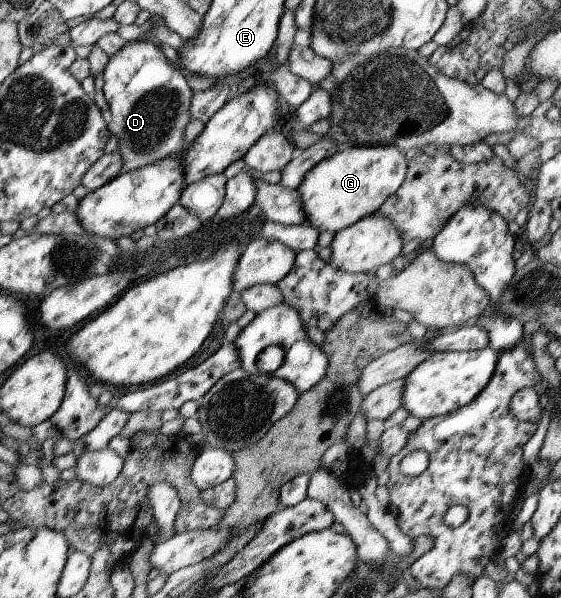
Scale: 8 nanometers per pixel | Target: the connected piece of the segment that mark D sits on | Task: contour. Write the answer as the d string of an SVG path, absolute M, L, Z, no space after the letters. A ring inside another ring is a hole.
M148 41L126 42L117 53L108 57L106 66L101 72L101 79L103 82L101 90L112 116L108 131L118 140L116 150L123 160L121 173L145 167L183 149L183 128L190 120L189 102L193 93L179 71L174 69L164 57L159 47Z

